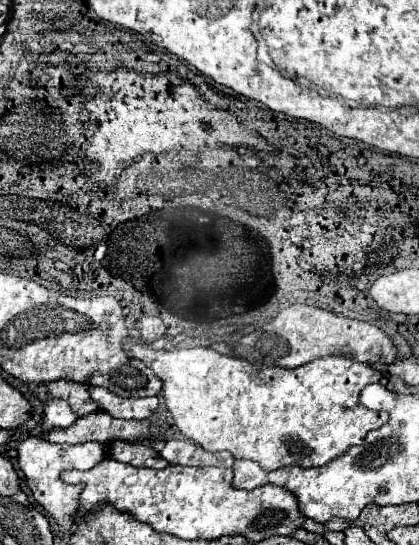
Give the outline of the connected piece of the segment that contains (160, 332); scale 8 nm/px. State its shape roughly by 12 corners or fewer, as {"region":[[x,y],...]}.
{"region":[[143,317],[139,333],[143,341],[165,337],[165,325],[159,317]]}

